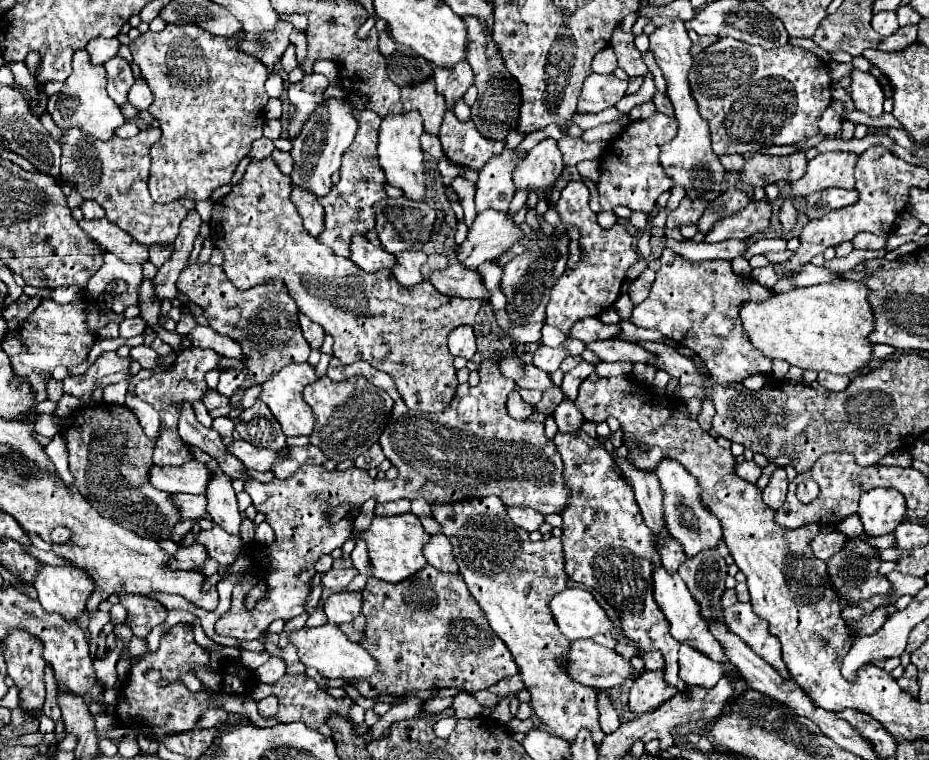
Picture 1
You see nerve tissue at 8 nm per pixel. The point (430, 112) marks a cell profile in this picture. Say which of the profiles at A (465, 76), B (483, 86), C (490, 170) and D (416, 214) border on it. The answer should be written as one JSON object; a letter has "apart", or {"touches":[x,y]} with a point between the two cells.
{"A":{"touches":[439,92]},"B":"apart","C":"apart","D":"apart"}

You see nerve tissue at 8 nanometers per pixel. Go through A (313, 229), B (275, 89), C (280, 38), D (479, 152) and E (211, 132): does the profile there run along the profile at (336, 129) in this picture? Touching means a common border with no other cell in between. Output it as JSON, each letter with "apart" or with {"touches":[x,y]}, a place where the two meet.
{"A":{"touches":[305,188]},"B":"apart","C":"apart","D":"apart","E":"apart"}

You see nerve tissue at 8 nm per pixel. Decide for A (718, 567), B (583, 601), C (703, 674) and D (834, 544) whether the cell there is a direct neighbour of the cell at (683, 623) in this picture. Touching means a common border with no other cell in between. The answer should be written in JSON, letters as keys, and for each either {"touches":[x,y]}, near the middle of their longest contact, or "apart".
{"A":{"touches":[691,595]},"B":"apart","C":{"touches":[705,654]},"D":"apart"}

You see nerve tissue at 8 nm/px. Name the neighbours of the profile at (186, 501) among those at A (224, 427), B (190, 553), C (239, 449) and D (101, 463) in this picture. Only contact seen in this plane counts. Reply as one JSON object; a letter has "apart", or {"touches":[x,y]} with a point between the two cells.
{"A":"apart","B":"apart","C":"apart","D":{"touches":[177,508]}}

